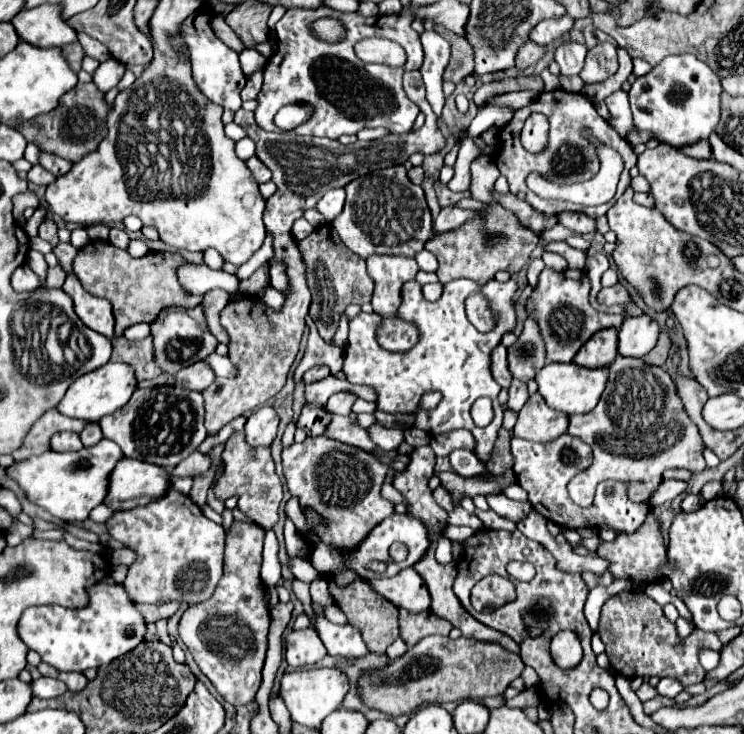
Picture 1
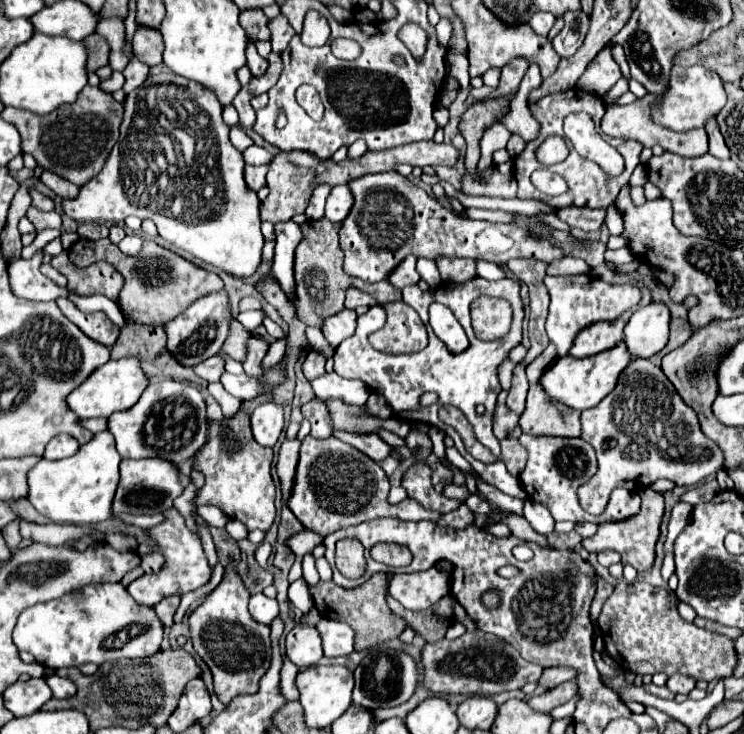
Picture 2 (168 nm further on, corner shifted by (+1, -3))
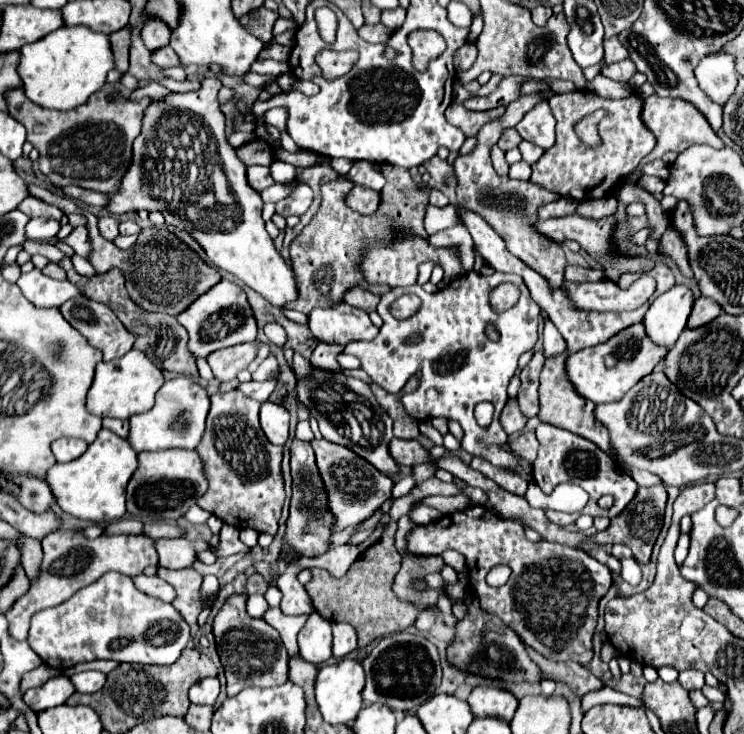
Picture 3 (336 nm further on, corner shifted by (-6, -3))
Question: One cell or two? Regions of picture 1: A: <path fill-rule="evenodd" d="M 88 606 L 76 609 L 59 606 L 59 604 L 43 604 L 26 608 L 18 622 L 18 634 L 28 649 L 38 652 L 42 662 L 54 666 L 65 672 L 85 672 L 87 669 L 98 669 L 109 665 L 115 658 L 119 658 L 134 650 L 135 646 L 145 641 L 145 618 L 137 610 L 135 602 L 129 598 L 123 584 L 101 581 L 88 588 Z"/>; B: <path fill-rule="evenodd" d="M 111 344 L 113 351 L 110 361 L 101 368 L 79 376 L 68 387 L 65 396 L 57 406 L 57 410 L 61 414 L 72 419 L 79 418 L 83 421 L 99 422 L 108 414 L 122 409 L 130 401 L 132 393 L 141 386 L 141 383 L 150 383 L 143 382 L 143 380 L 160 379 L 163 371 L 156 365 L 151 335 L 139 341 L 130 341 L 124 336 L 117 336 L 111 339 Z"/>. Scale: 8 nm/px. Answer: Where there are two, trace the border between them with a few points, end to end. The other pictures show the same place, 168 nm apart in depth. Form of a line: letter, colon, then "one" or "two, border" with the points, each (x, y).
A: one
B: two, border (110, 361), (128, 363), (133, 368), (135, 377), (141, 382)

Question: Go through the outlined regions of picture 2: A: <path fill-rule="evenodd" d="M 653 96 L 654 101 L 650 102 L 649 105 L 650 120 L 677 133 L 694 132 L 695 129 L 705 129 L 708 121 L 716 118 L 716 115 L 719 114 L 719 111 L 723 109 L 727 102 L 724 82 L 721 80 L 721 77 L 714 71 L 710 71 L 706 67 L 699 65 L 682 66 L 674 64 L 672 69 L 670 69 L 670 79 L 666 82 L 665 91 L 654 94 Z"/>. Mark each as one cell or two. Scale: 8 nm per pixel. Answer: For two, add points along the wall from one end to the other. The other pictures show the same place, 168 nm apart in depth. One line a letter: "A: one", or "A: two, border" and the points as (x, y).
A: one

